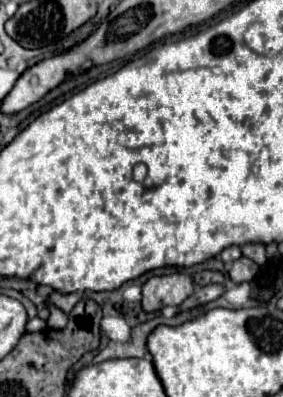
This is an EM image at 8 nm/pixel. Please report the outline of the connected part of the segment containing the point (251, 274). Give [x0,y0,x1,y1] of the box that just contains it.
[228,257,258,283]

